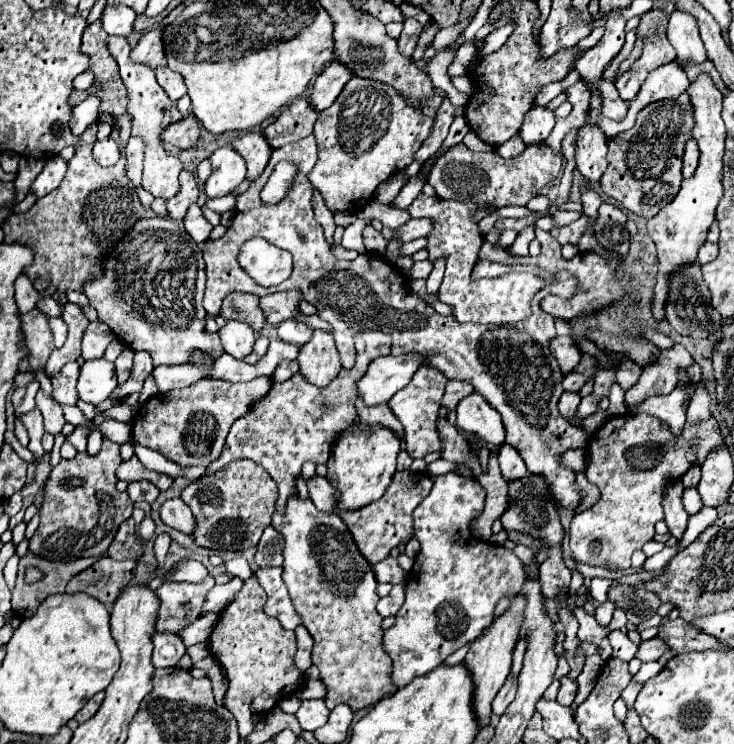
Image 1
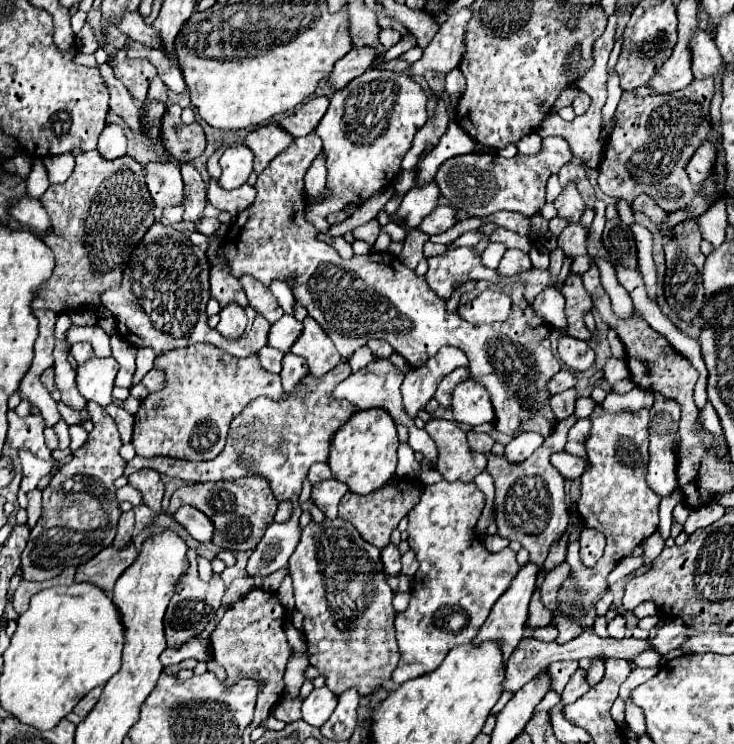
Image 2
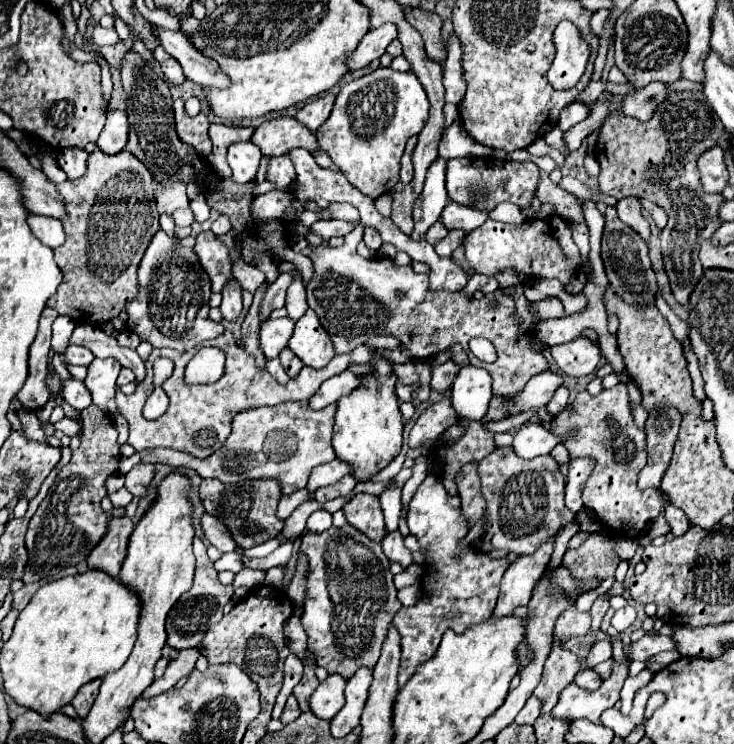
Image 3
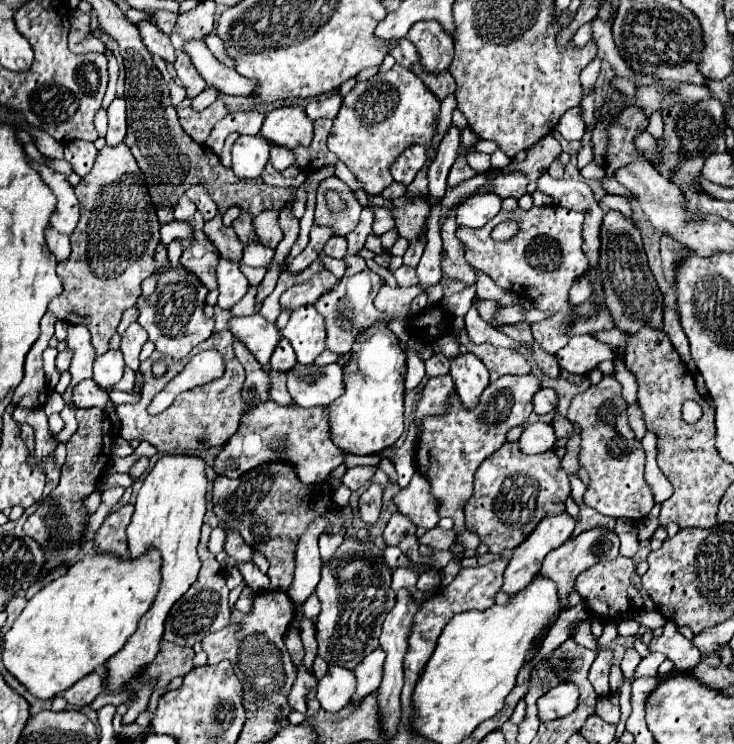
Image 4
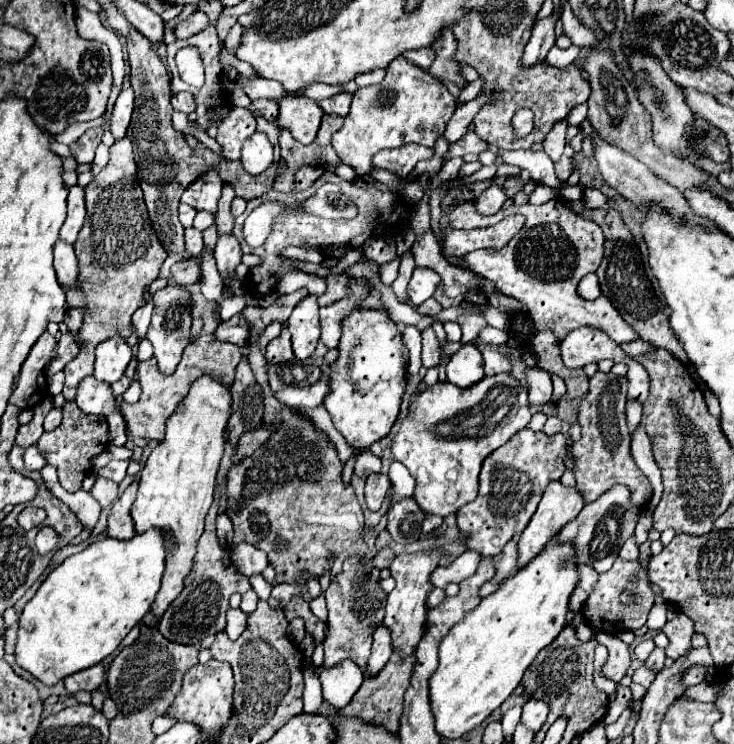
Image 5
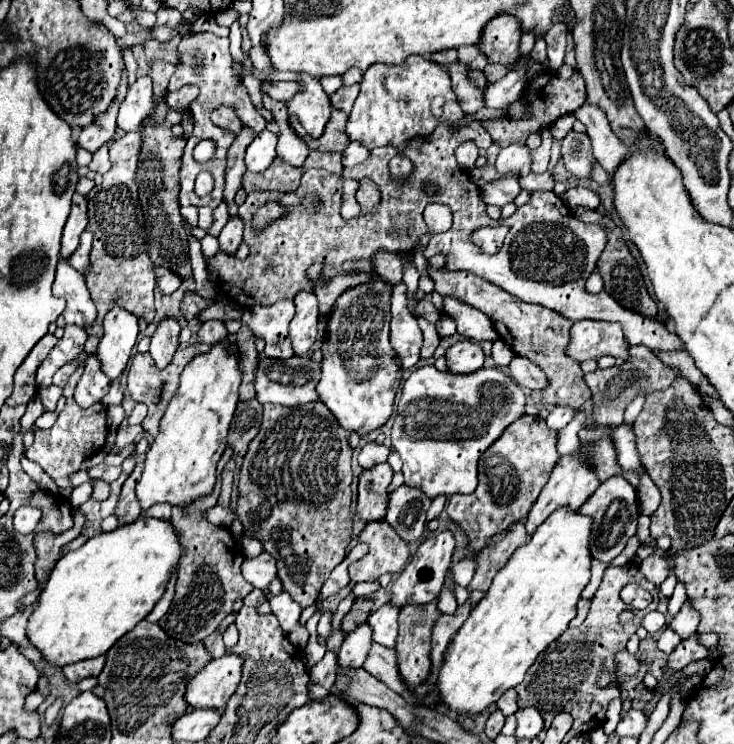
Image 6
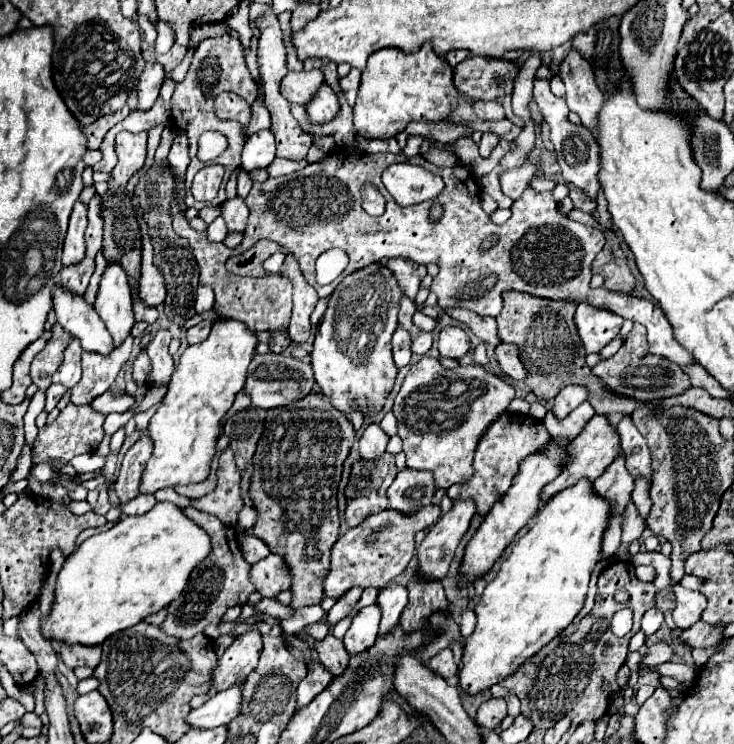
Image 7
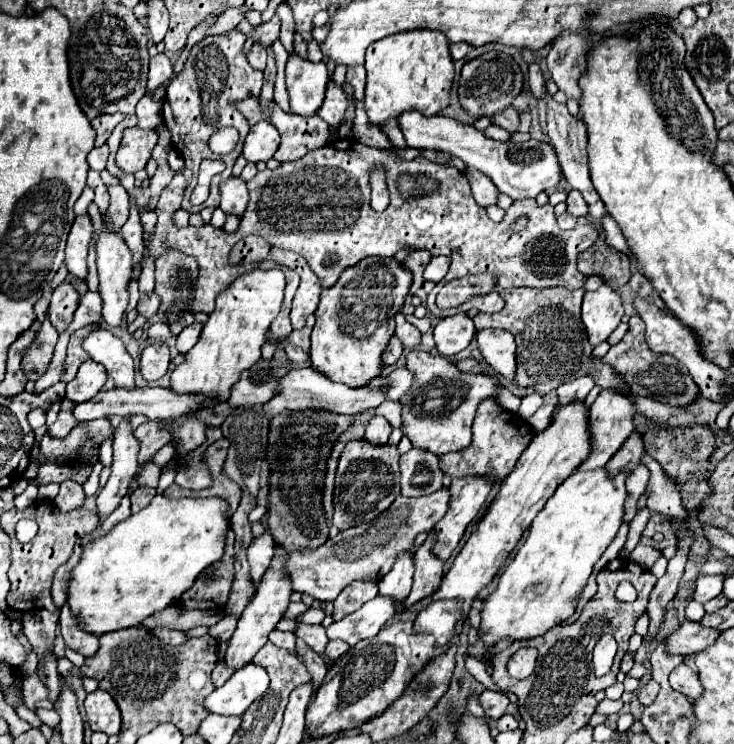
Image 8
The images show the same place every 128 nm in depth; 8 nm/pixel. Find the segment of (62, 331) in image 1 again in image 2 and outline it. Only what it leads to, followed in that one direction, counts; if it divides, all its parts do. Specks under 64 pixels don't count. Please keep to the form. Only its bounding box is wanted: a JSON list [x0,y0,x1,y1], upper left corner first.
[66,325,112,357]

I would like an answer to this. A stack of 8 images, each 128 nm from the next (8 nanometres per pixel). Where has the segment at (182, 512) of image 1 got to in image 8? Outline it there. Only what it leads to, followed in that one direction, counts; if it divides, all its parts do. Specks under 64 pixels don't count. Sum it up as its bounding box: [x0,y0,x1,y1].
[284,488,448,602]

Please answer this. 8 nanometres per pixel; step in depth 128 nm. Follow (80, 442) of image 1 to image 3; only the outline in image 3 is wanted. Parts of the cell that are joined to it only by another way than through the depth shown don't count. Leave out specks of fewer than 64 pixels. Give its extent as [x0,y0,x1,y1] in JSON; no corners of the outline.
[54,418,80,436]

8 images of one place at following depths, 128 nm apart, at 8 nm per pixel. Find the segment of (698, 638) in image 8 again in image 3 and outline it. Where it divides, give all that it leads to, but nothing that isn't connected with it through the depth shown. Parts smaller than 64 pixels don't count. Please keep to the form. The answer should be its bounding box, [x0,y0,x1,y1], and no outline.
[574,668,602,690]

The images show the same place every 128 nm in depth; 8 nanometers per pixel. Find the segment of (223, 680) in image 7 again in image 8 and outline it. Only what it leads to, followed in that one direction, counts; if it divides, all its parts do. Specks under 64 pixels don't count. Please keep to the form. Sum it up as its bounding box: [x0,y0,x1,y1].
[226,548,292,670]

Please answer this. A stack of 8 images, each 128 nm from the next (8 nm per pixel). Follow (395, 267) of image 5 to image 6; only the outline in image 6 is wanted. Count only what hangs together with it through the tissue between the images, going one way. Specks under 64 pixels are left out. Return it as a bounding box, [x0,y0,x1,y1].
[314,272,376,314]

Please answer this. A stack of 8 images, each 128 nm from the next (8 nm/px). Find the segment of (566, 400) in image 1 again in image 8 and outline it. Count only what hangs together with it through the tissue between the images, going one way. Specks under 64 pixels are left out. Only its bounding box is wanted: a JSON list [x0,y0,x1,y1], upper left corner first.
[476,328,516,380]

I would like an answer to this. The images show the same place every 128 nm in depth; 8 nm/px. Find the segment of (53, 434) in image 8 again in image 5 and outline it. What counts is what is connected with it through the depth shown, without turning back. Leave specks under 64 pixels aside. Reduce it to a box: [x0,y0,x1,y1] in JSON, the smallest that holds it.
[38,402,108,492]

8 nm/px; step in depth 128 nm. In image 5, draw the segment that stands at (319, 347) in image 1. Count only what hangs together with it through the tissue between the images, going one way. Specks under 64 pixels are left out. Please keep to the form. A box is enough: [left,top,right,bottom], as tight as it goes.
[286,296,320,360]

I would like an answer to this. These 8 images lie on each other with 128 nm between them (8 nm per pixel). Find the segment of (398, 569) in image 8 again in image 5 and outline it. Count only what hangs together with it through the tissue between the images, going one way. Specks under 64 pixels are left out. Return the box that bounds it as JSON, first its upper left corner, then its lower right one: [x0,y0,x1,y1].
[364,626,392,678]

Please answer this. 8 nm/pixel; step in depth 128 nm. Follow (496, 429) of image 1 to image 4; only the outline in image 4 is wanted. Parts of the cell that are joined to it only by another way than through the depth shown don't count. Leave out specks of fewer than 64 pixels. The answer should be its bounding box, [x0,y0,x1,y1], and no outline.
[450,354,488,410]

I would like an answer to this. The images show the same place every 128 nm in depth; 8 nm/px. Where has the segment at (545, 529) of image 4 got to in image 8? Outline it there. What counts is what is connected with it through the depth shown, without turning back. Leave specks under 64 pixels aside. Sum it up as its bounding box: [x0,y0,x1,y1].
[578,390,636,470]

